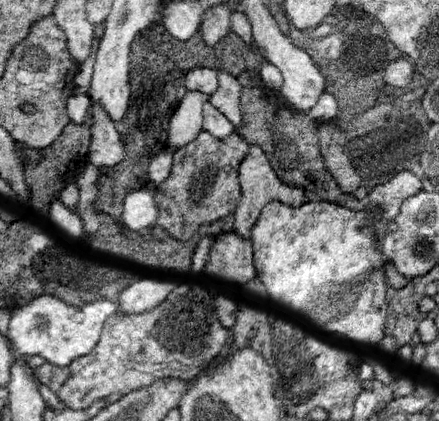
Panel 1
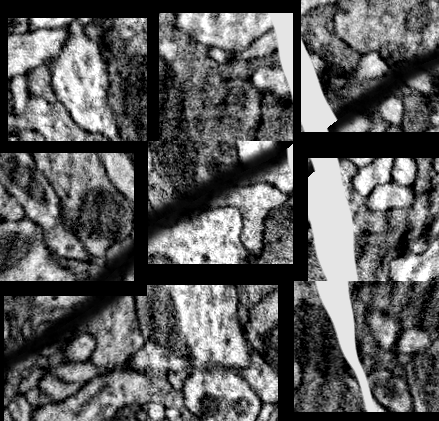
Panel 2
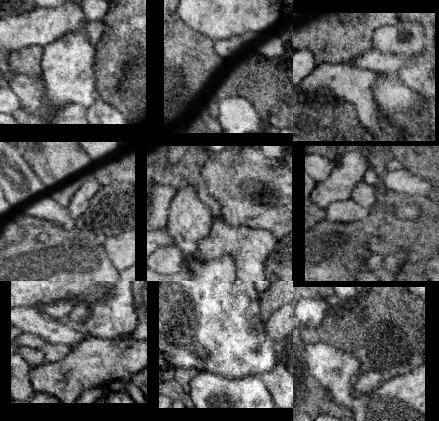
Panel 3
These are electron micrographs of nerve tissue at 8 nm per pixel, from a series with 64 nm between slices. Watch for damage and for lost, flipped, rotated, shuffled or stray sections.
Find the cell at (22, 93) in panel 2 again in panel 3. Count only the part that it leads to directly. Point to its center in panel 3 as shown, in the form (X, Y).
(5, 101)

